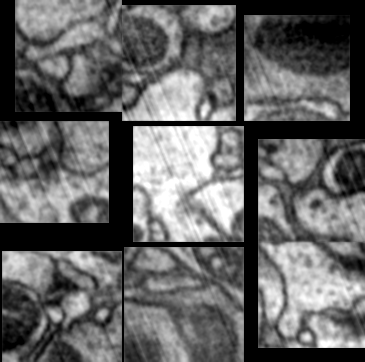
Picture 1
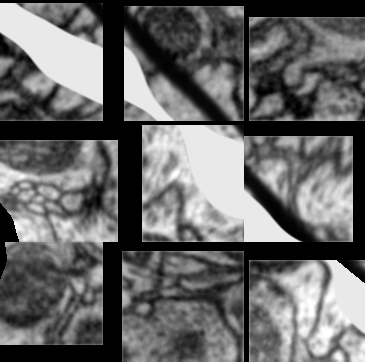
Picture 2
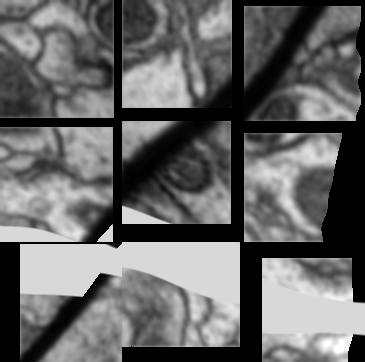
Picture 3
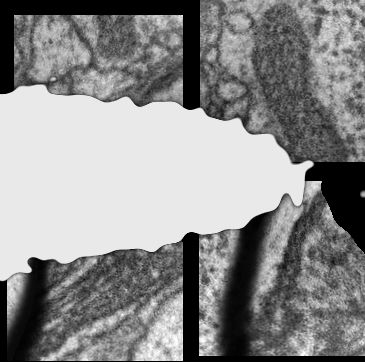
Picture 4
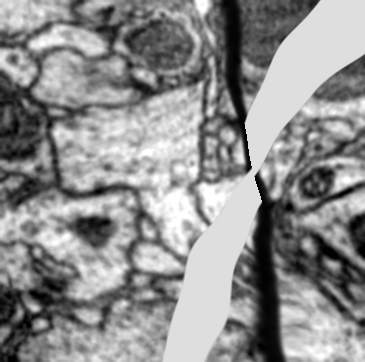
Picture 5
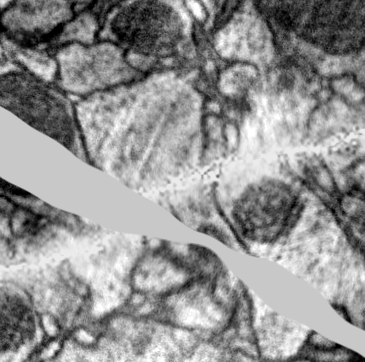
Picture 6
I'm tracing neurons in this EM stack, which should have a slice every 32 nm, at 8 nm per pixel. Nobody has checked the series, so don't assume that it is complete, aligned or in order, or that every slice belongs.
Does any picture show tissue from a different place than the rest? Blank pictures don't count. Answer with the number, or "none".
4

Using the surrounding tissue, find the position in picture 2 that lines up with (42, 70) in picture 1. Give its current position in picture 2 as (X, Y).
(25, 91)

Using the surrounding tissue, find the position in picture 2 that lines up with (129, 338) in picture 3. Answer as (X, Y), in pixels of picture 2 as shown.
(236, 353)

